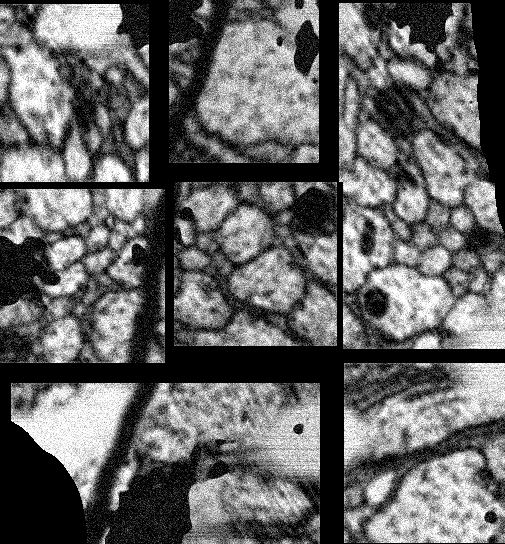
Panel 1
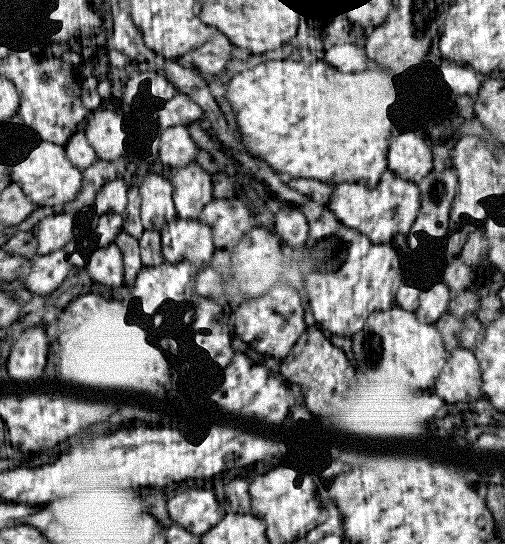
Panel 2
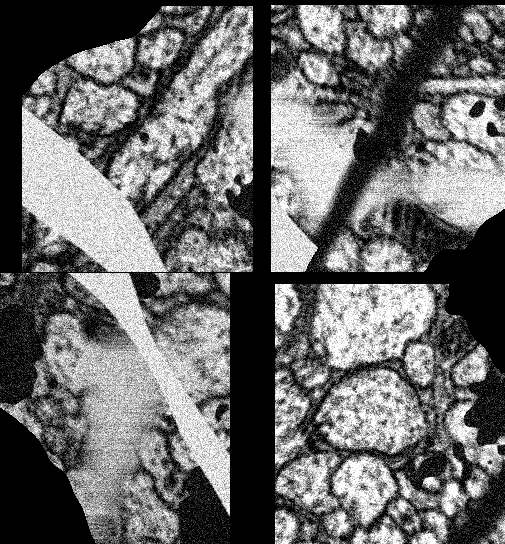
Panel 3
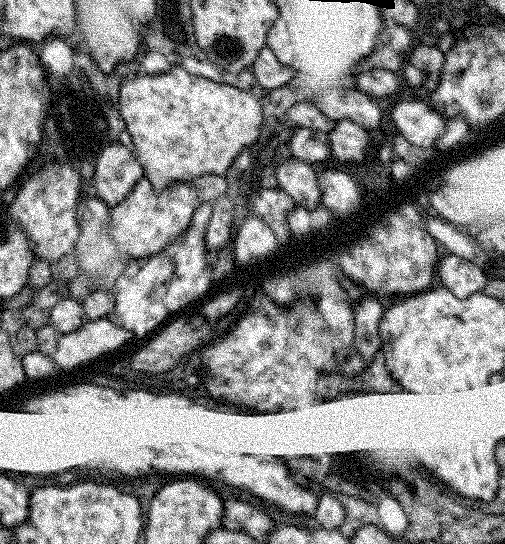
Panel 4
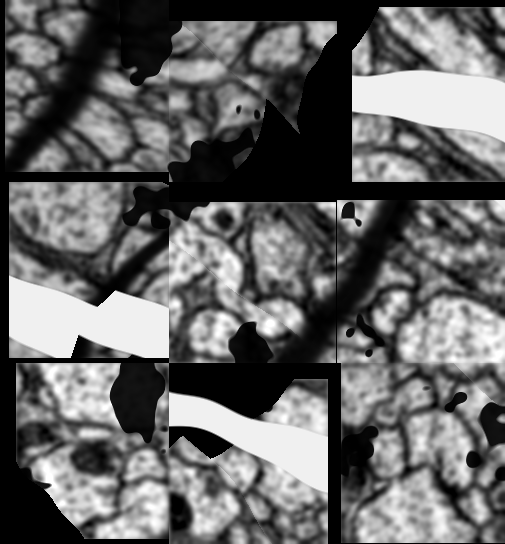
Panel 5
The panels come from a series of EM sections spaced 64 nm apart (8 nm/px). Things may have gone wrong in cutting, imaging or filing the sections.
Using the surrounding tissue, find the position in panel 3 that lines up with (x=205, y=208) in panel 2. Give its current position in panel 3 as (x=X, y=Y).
(x=389, y=52)

